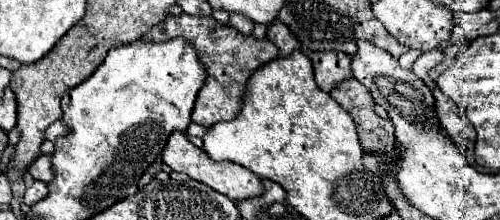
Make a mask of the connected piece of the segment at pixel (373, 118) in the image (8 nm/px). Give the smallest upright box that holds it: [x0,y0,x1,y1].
[330,78,394,154]

